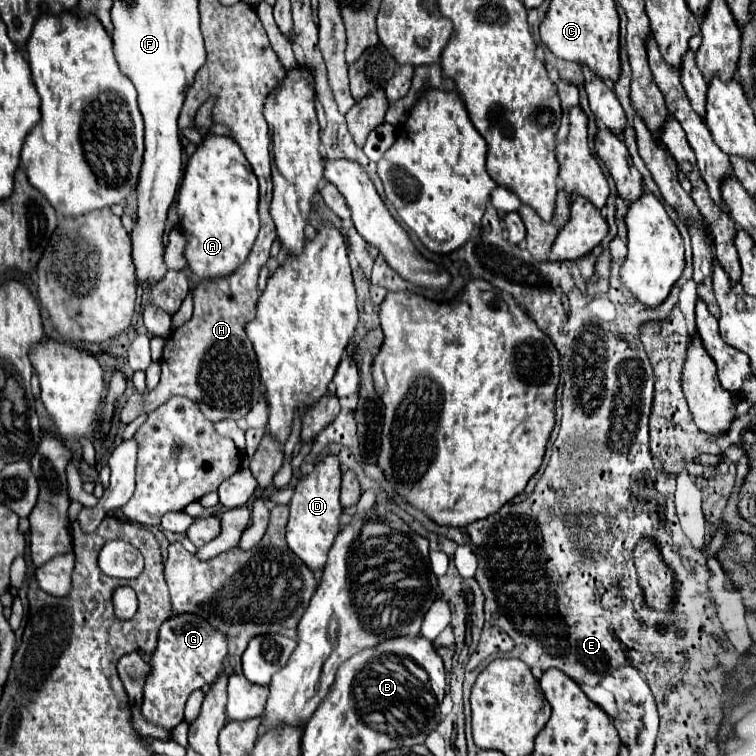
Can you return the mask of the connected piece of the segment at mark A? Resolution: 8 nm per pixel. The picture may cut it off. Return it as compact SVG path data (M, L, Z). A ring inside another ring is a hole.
M205 135L205 141L197 147L197 151L191 155L191 159L185 167L183 183L181 183L179 195L177 195L179 227L181 227L183 235L187 237L185 259L195 277L223 279L223 277L233 275L247 261L247 253L251 253L253 243L259 233L257 203L259 203L259 183L257 183L257 177L255 177L249 161L245 159L241 147L231 137Z

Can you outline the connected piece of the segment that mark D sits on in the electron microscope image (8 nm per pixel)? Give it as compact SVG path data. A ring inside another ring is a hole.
M329 455L325 461L315 465L315 471L311 475L299 481L289 503L291 515L287 523L287 545L311 571L319 571L325 567L327 553L337 533L341 531L339 517L343 513L343 507L339 505L339 485L341 485L339 461L337 457Z

